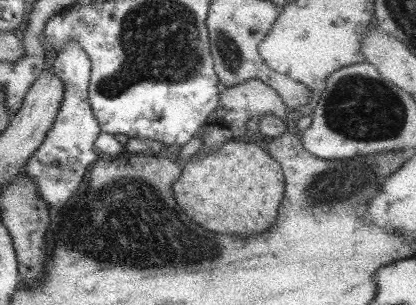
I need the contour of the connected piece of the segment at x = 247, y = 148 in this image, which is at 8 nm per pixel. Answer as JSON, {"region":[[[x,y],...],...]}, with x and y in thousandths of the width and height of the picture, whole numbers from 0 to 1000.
{"region":[[[591,456],[546,462],[490,508],[452,521],[430,584],[411,607],[423,679],[433,679],[452,718],[514,764],[591,777],[606,764],[639,757],[659,731],[668,692],[663,679],[673,675],[685,616],[671,541],[637,498],[630,475],[596,466]]]}

